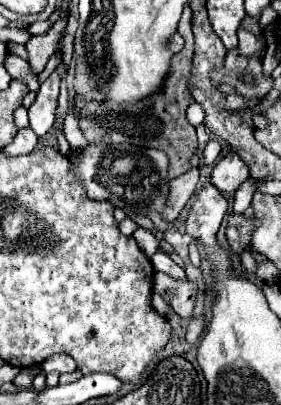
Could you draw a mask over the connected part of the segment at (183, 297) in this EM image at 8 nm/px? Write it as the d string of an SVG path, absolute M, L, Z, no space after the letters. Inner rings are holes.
M156 273L152 289L154 289L154 293L162 295L164 299L168 299L170 305L172 305L172 309L180 317L184 317L184 319L192 317L196 293L198 293L198 289L196 289L194 283L188 280L172 279L166 273Z

